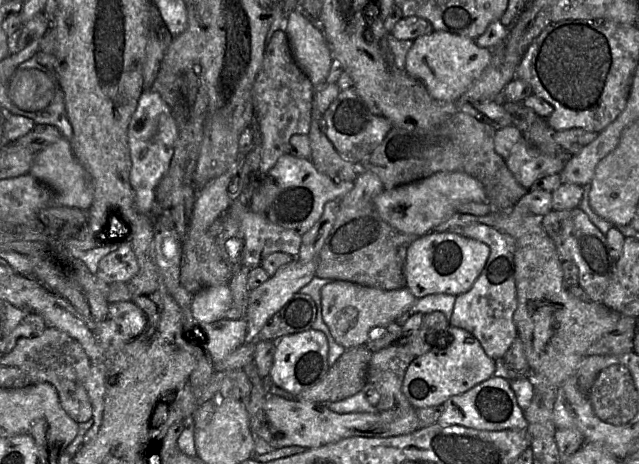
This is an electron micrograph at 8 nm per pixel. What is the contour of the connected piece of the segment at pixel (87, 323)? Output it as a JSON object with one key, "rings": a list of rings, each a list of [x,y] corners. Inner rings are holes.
{"rings":[[[47,308],[46,311],[41,311],[41,314],[45,319],[46,325],[55,327],[75,339],[81,345],[90,361],[89,374],[86,378],[86,391],[93,407],[93,425],[83,439],[83,443],[88,443],[98,433],[103,420],[108,361],[128,340],[136,337],[134,324],[128,324],[130,335],[123,335],[119,325],[111,318],[94,320],[91,317],[84,317],[78,312],[72,313],[63,308]]]}

